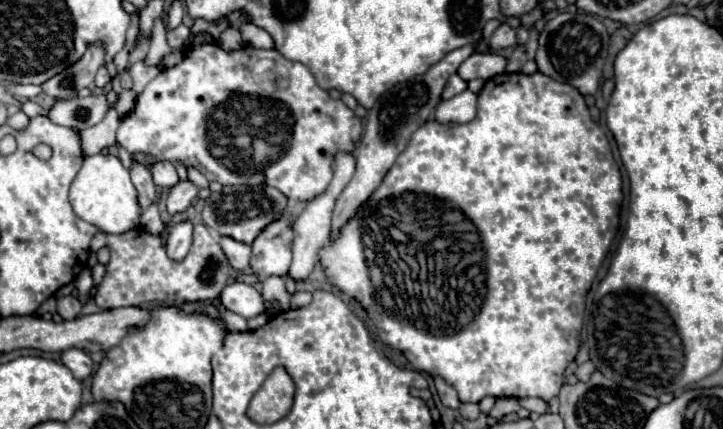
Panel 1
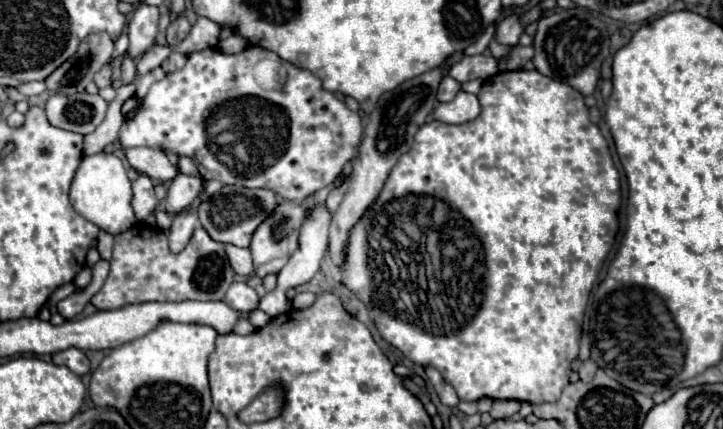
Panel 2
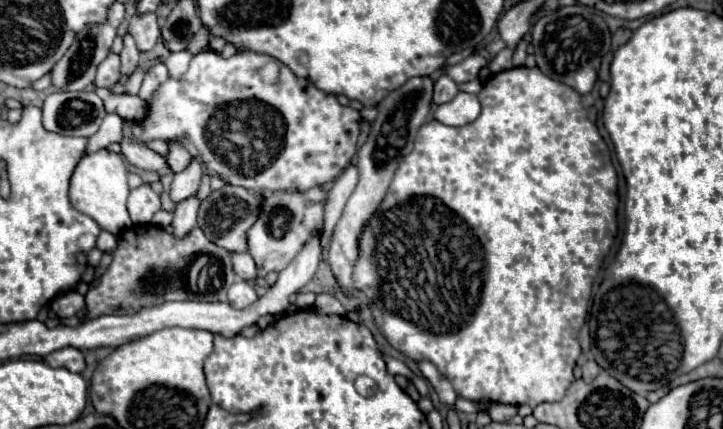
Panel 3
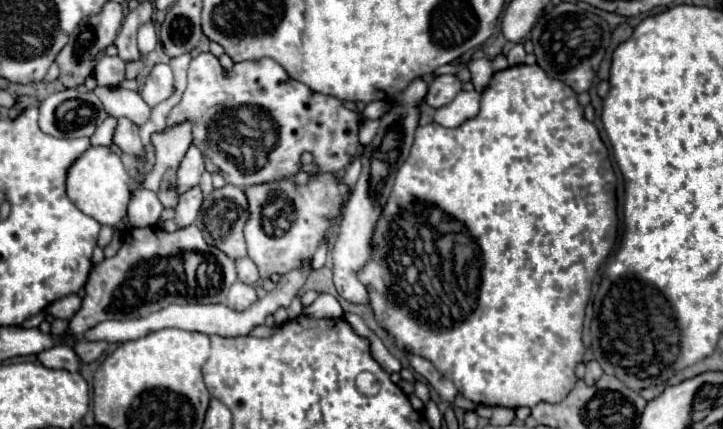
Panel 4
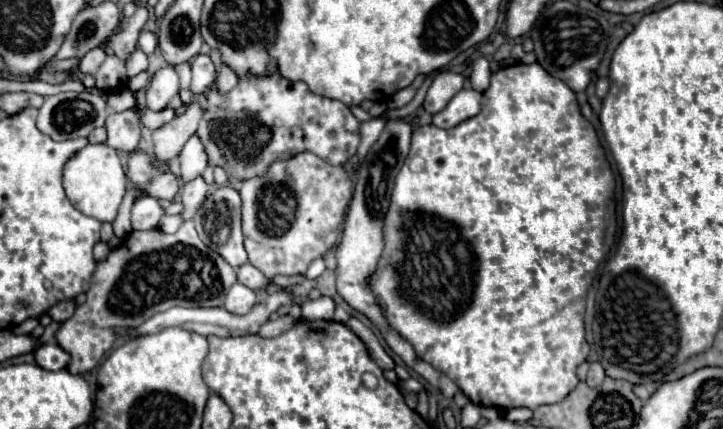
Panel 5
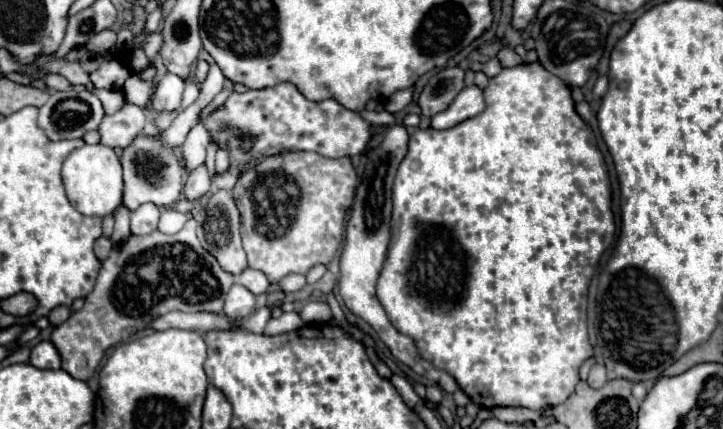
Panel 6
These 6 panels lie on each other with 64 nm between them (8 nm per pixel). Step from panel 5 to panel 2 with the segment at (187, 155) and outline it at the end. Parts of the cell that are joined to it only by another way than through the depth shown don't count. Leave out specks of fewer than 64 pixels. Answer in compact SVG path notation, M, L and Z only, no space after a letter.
M178 174L170 188L168 188L168 196L166 196L166 210L170 214L176 214L176 212L182 212L184 208L188 208L196 198L198 194L202 192L202 182L200 178L194 178L194 176L186 176L186 174Z

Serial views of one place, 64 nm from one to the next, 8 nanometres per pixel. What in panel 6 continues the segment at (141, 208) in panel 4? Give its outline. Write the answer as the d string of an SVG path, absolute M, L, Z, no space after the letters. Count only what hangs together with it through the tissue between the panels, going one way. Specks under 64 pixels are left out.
M146 202L142 206L138 206L134 212L132 212L132 234L150 234L156 230L158 226L158 218L160 218L160 208L152 202Z

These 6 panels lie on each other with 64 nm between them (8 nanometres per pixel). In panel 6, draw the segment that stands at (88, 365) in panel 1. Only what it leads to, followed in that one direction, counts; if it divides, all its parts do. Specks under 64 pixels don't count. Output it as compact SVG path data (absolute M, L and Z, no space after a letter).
M40 342L30 352L30 364L36 366L36 368L58 370L62 366L62 356L52 342Z

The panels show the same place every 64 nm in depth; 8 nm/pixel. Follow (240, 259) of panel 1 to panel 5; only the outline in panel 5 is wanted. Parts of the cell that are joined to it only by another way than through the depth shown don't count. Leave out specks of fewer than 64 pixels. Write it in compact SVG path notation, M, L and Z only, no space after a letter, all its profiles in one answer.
M248 262L238 268L238 282L244 284L244 286L248 286L248 288L252 288L252 290L266 288L266 284L268 284L266 276L258 268L254 268L252 264L248 264Z

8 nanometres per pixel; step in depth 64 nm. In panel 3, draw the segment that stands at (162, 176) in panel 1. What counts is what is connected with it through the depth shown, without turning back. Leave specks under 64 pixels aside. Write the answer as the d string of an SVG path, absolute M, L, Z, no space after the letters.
M126 122L124 124L124 138L120 142L120 148L122 148L122 154L126 156L126 160L136 166L136 168L142 168L142 170L150 170L150 172L156 172L158 176L166 176L170 174L170 166L166 162L166 158L154 150L150 150L148 146L144 144L134 144L130 142L130 128L132 124Z

